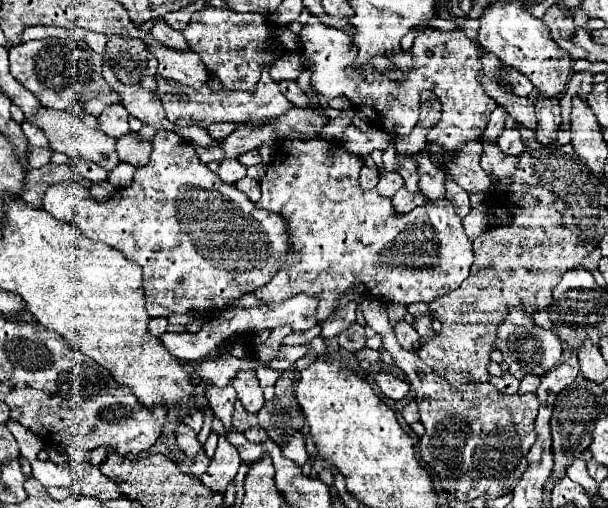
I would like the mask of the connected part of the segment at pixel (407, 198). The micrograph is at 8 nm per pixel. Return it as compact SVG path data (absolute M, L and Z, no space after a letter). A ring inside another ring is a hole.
M403 186L403 188L397 190L397 194L393 196L393 206L395 206L395 210L399 210L399 212L409 212L413 206L423 204L425 200L427 200L427 198L423 196L421 190L409 192L409 190Z

